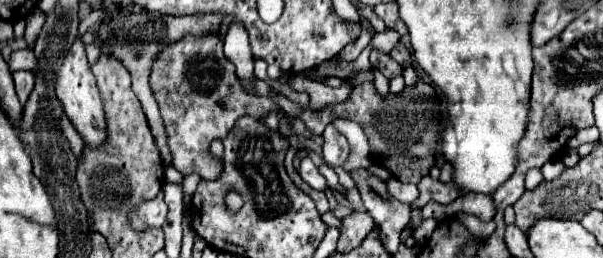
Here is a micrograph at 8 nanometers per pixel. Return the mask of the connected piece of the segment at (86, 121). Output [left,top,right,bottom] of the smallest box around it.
[56,39,106,145]

